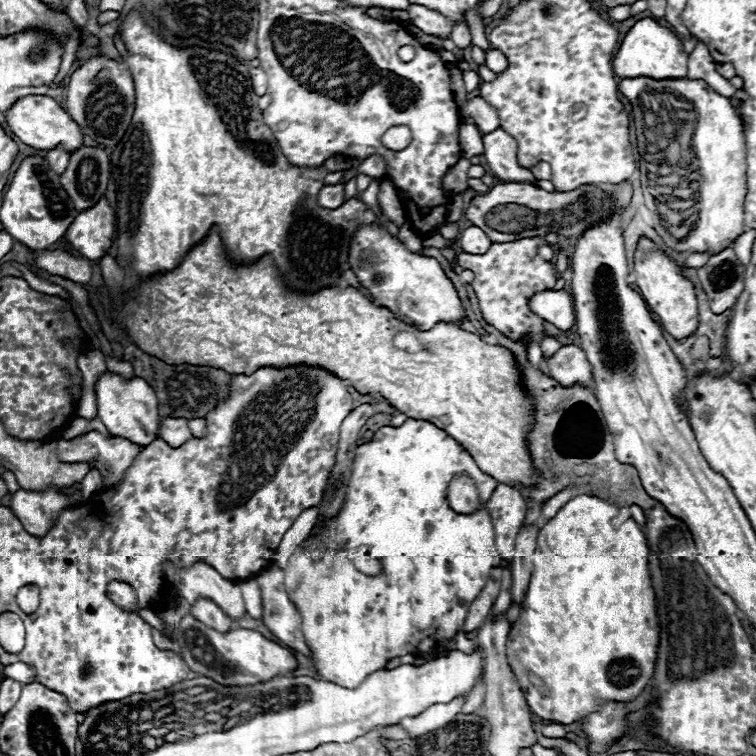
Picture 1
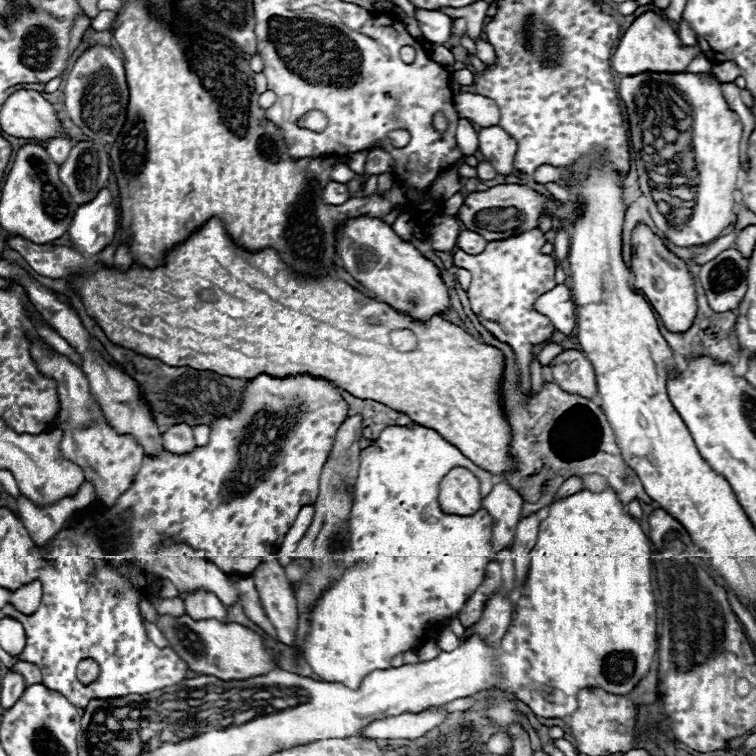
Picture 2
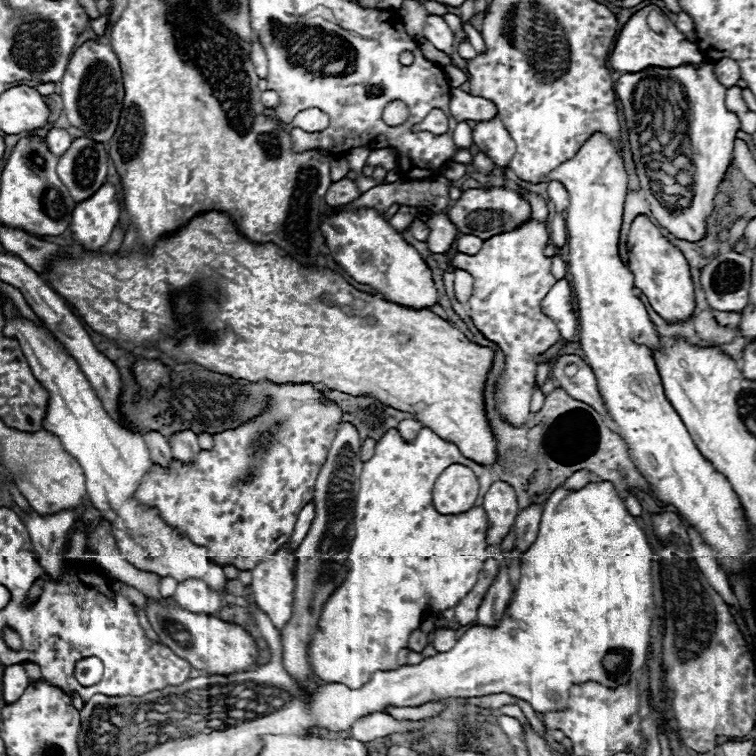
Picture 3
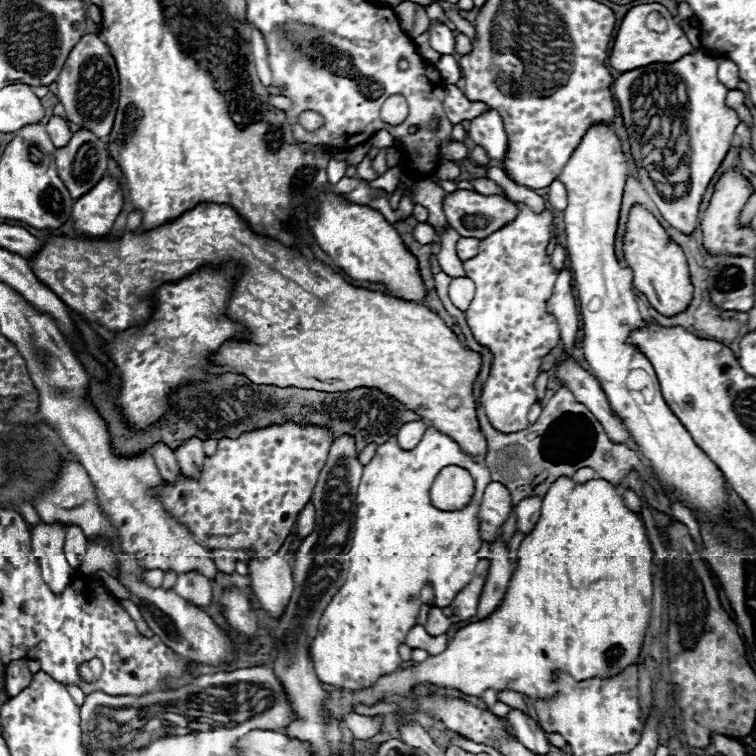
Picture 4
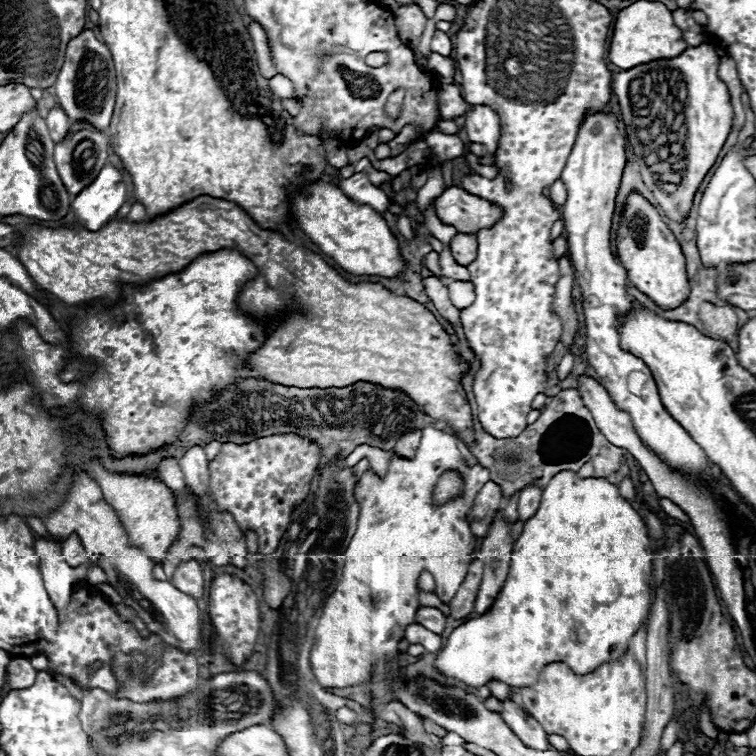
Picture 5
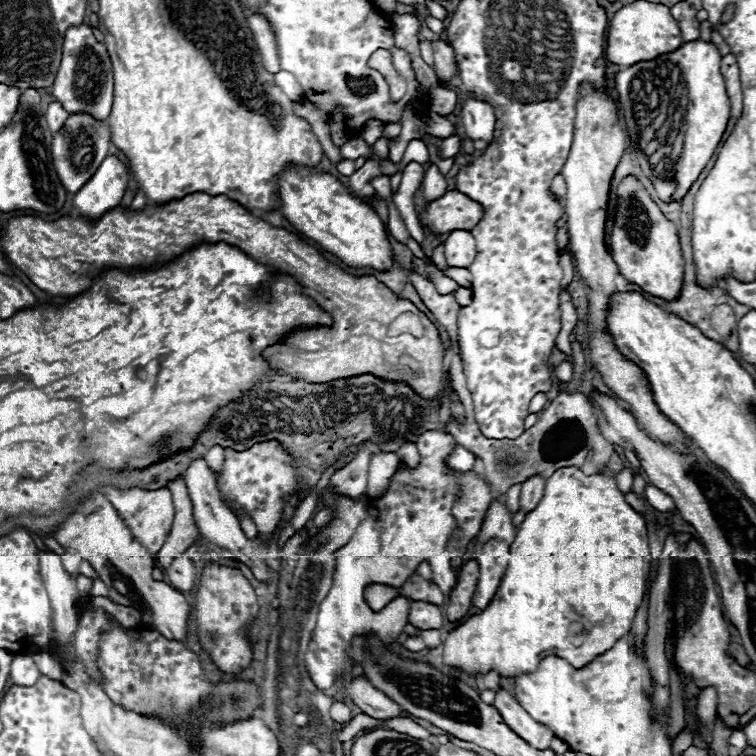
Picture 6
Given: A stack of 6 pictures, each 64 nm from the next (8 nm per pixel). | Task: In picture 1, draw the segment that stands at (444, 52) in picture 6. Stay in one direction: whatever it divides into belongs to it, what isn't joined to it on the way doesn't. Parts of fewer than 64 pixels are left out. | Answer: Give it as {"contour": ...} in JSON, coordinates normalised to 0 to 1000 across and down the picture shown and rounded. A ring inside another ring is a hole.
{"contour":[[[542,5],[540,19],[542,19],[542,29],[550,37],[556,37],[561,45],[569,45],[569,48],[577,48],[577,50],[593,50],[595,48],[595,40],[598,40],[595,32],[598,29],[595,29],[595,24],[585,21],[582,16],[558,11],[553,5]]]}

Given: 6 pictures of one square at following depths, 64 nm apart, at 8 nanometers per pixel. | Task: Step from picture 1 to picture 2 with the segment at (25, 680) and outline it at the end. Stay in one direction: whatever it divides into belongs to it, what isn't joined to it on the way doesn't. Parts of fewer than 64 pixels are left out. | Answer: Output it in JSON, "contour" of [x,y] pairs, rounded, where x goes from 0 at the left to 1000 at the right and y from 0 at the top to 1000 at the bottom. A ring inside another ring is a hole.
{"contour":[[[24,876],[24,878],[19,878],[19,886],[29,889],[29,894],[34,894],[37,905],[53,905],[56,902],[56,892],[53,892],[53,884],[48,878]]]}

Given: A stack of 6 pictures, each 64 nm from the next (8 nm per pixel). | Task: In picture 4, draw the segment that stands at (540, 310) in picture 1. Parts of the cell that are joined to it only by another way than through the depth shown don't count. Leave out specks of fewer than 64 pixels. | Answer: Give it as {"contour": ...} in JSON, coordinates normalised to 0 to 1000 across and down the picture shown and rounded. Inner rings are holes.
{"contour":[[[746,352],[738,362],[738,370],[733,376],[733,384],[730,384],[730,392],[725,397],[722,410],[730,418],[735,418],[749,471],[757,471],[765,434],[767,434],[767,421],[765,421],[762,397],[757,392],[757,360],[751,352]]]}

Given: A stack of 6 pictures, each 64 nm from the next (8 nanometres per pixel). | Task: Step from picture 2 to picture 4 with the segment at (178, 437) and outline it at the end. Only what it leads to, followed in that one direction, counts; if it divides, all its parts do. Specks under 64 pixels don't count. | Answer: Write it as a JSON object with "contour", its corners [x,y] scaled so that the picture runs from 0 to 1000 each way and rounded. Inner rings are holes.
{"contour":[[[251,579],[241,593],[233,595],[233,603],[235,603],[235,614],[241,624],[249,632],[265,632],[265,622],[272,603],[267,595],[267,585],[262,579]]]}

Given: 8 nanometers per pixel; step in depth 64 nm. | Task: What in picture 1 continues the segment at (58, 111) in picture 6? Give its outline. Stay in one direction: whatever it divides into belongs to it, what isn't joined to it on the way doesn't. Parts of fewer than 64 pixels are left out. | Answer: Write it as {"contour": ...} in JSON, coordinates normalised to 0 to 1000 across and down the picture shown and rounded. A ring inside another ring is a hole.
{"contour":[[[79,190],[79,193],[69,196],[69,198],[63,198],[61,209],[66,212],[66,222],[71,222],[71,228],[82,230],[82,228],[87,225],[87,217],[90,217],[90,209],[93,209],[93,204],[90,204],[90,201],[85,198],[85,193]]]}

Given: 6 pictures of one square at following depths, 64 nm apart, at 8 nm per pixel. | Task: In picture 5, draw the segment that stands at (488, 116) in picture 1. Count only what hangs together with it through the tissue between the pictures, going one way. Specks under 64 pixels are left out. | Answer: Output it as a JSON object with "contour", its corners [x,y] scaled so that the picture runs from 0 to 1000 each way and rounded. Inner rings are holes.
{"contour":[[[601,111],[579,114],[579,146],[582,146],[582,153],[590,159],[601,159],[603,153],[616,151],[619,138],[611,132],[606,114],[601,114]]]}

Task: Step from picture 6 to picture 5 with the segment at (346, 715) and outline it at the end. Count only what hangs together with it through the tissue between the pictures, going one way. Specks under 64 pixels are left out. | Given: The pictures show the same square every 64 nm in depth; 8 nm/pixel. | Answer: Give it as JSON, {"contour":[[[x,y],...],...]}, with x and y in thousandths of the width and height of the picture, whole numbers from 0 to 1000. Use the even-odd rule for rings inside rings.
{"contour":[[[452,934],[452,937],[447,937],[447,939],[444,939],[444,952],[447,952],[447,955],[455,955],[455,958],[468,960],[468,958],[474,955],[474,944],[471,944],[468,939],[463,939],[460,934]]]}

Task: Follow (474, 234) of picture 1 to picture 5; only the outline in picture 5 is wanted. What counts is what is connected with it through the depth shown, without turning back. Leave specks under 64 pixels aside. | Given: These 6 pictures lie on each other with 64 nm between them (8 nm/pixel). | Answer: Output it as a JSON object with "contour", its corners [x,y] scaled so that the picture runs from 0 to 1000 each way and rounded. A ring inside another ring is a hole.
{"contour":[[[606,307],[606,310],[595,317],[598,341],[601,341],[603,349],[608,349],[608,352],[619,352],[622,347],[627,347],[630,331],[632,331],[632,320],[630,320],[630,312],[627,312],[627,310],[611,310],[611,307]]]}

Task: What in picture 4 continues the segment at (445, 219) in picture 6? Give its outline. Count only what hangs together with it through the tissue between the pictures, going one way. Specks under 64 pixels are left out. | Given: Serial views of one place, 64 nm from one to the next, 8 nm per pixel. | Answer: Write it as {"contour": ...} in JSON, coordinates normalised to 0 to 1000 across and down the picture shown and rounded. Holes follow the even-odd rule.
{"contour":[[[603,251],[587,259],[585,278],[593,296],[611,312],[638,315],[675,294],[685,278],[667,259],[638,259],[627,251]],[[622,286],[614,296],[614,288]],[[632,286],[632,288],[630,288]],[[640,291],[643,294],[640,294]]]}

